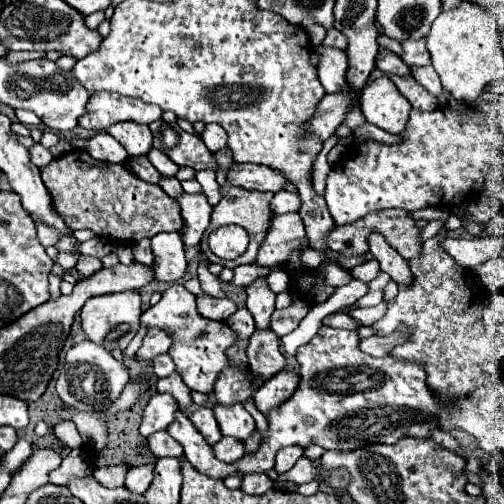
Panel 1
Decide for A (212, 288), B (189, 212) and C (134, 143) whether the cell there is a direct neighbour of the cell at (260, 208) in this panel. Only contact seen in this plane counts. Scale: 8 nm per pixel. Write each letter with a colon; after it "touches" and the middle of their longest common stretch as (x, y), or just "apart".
A: touches (204, 254)
B: touches (207, 227)
C: apart

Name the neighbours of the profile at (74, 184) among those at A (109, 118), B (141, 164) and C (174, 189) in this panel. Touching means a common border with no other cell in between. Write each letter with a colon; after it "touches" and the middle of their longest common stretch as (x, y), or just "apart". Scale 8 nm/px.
A: apart
B: touches (138, 175)
C: touches (166, 192)

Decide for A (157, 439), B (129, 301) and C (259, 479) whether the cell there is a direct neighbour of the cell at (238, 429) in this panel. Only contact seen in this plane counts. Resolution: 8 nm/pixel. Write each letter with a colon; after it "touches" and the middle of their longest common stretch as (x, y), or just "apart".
A: apart
B: apart
C: apart

